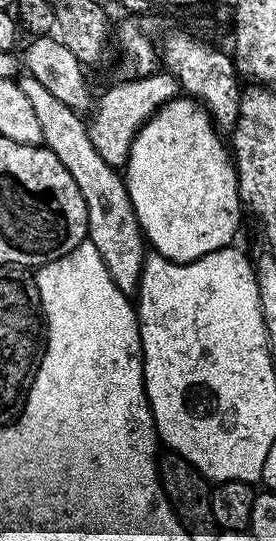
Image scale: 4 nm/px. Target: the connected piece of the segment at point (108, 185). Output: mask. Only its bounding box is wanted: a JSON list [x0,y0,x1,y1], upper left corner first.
[20,75,148,297]

